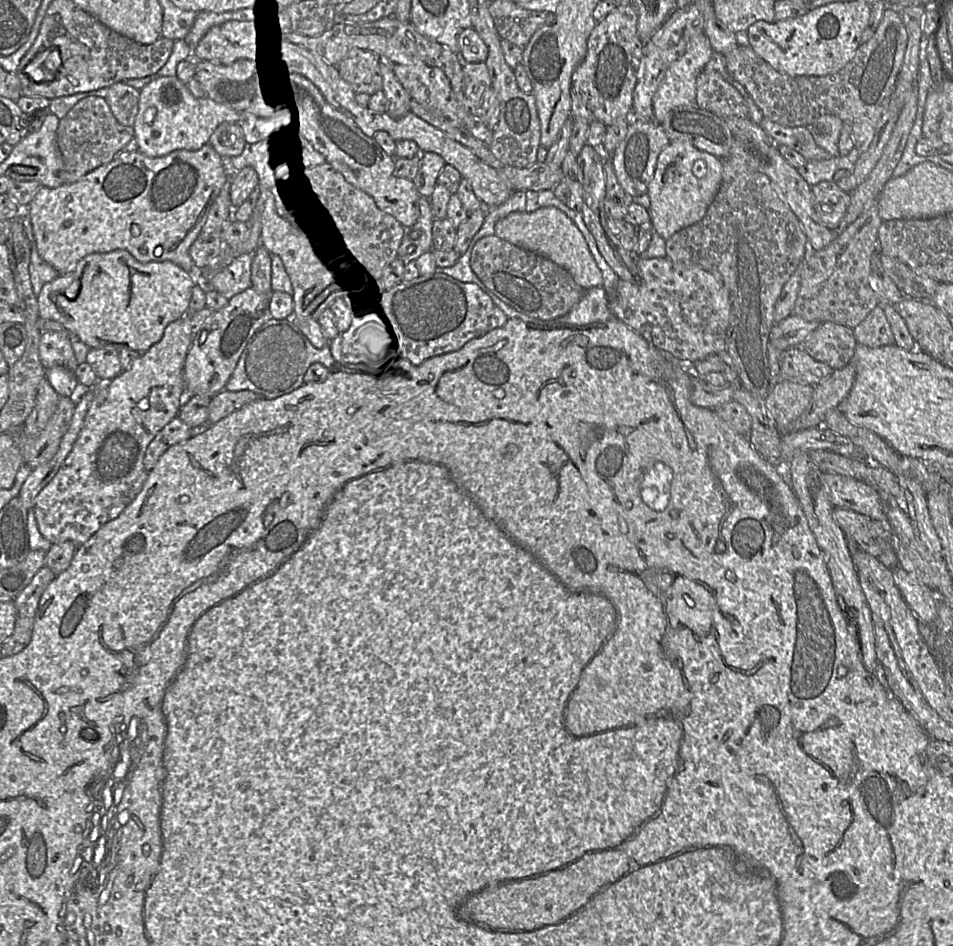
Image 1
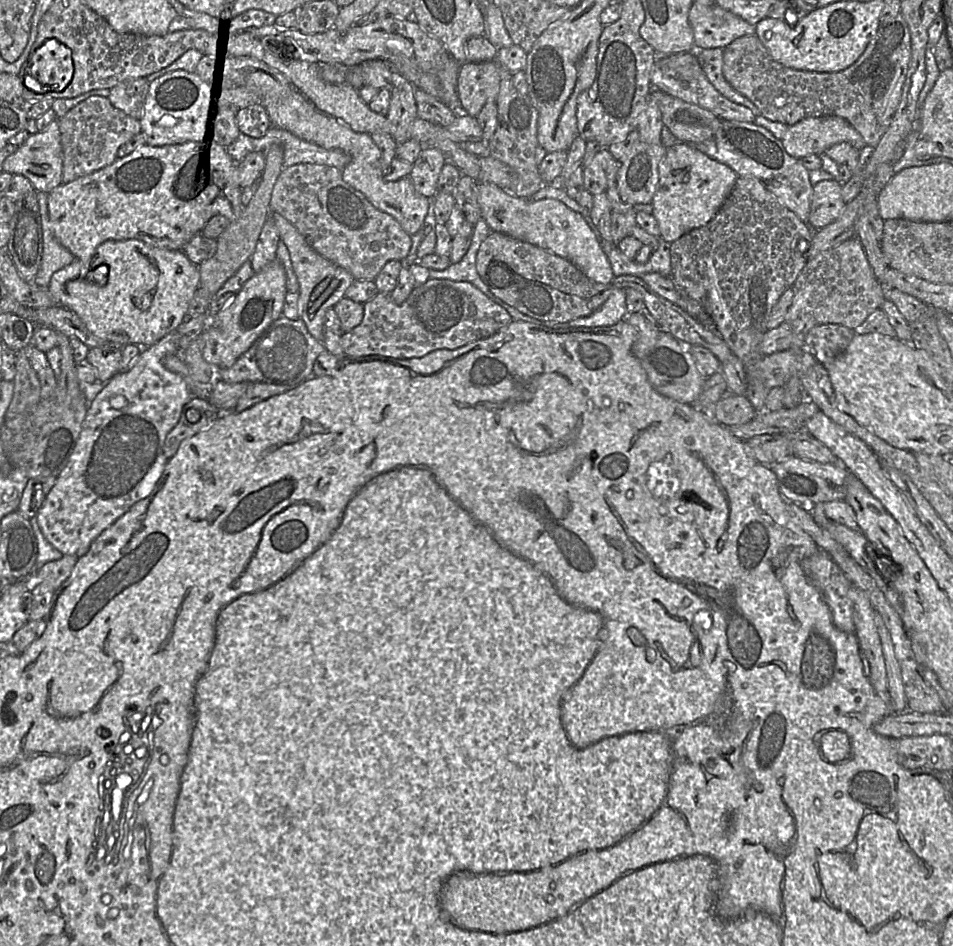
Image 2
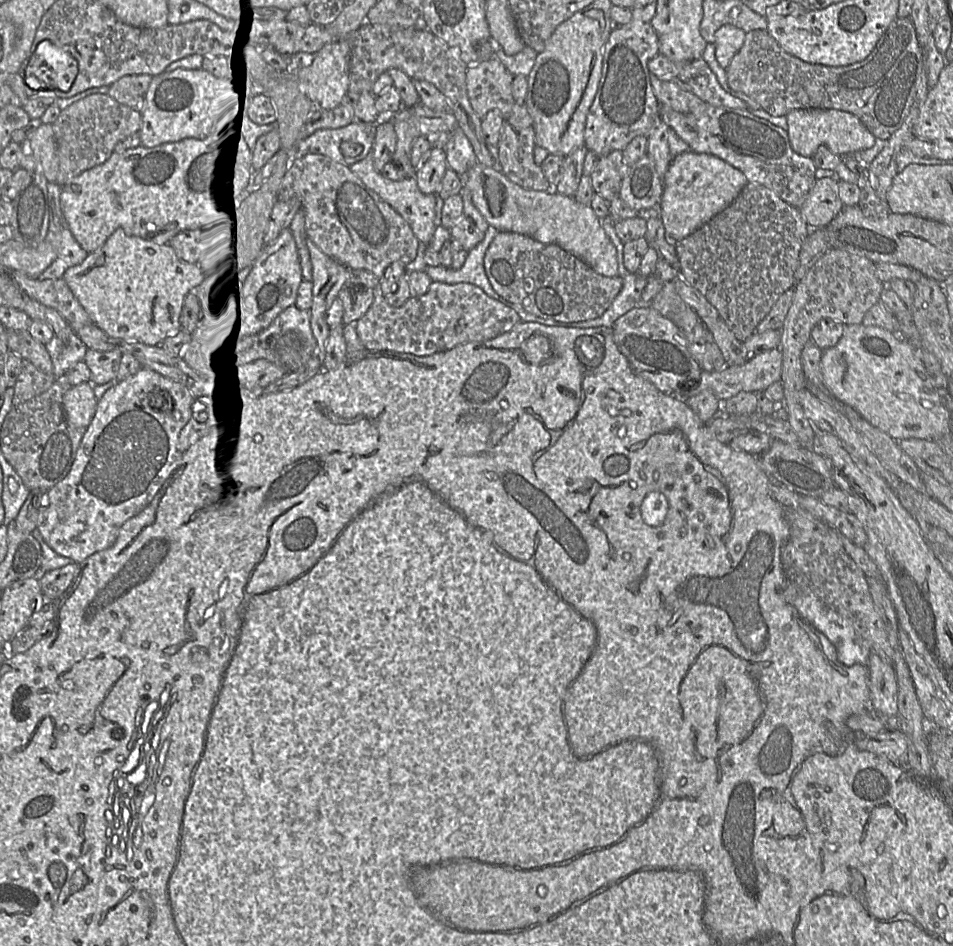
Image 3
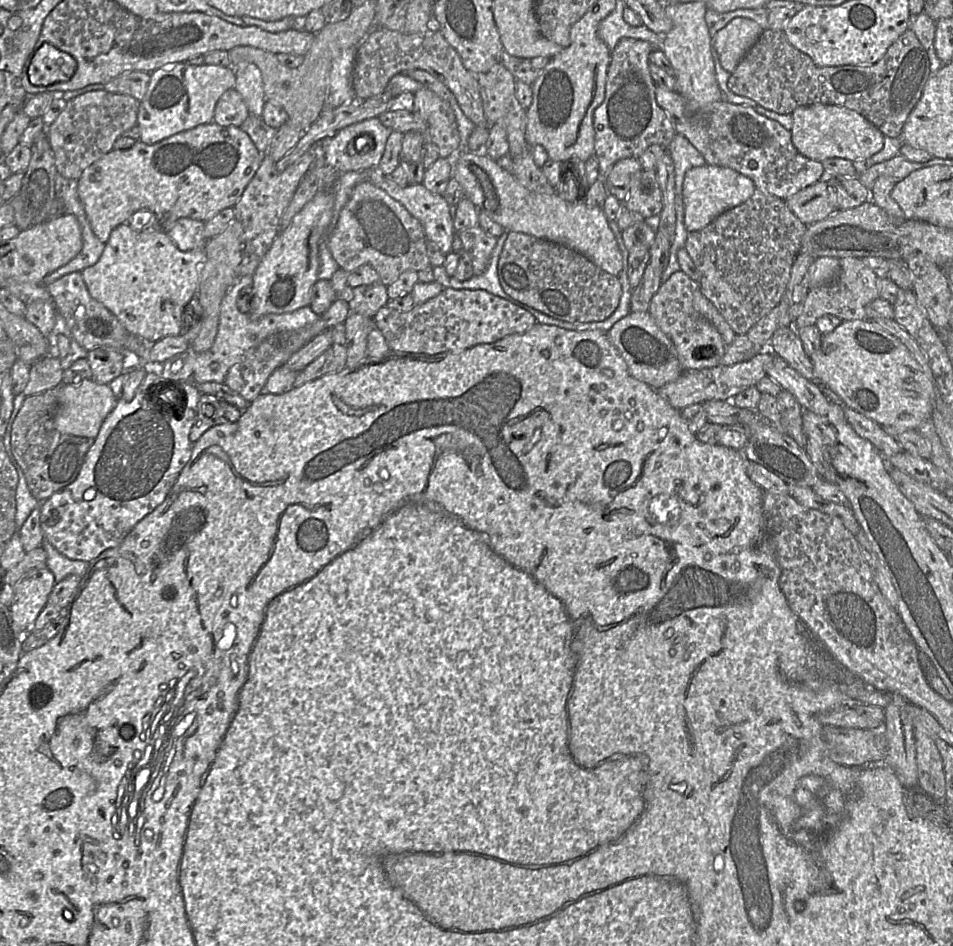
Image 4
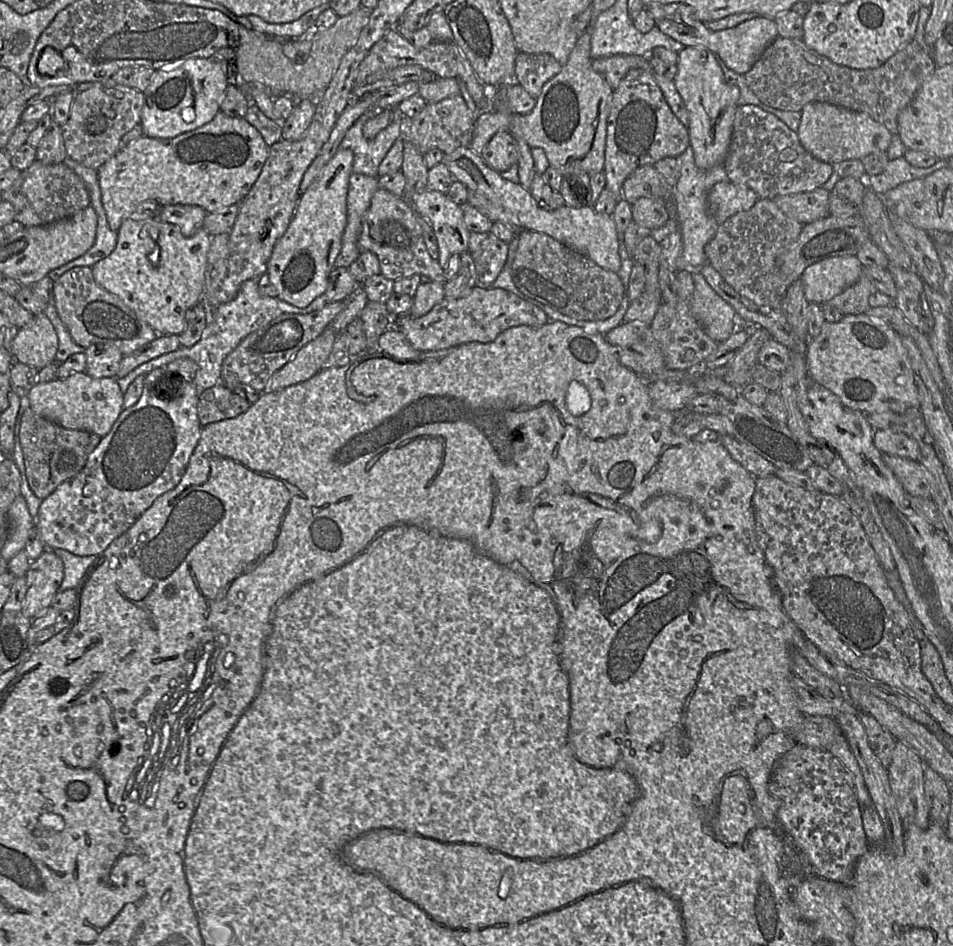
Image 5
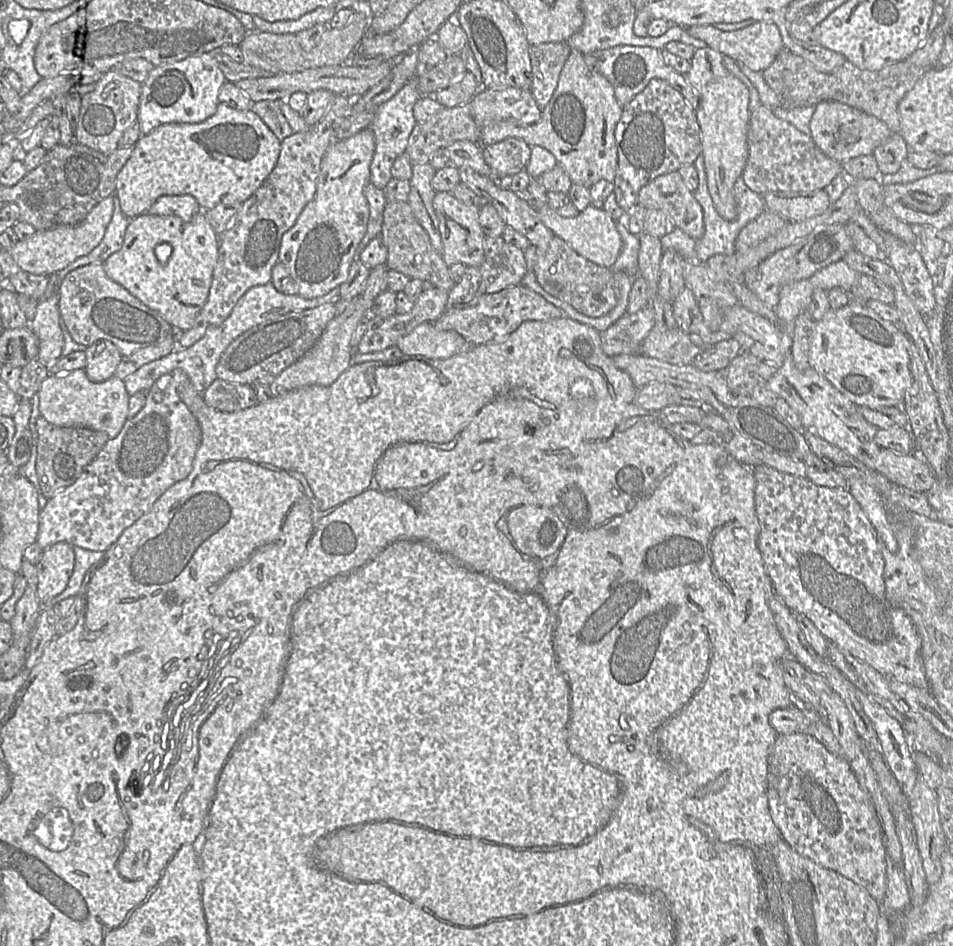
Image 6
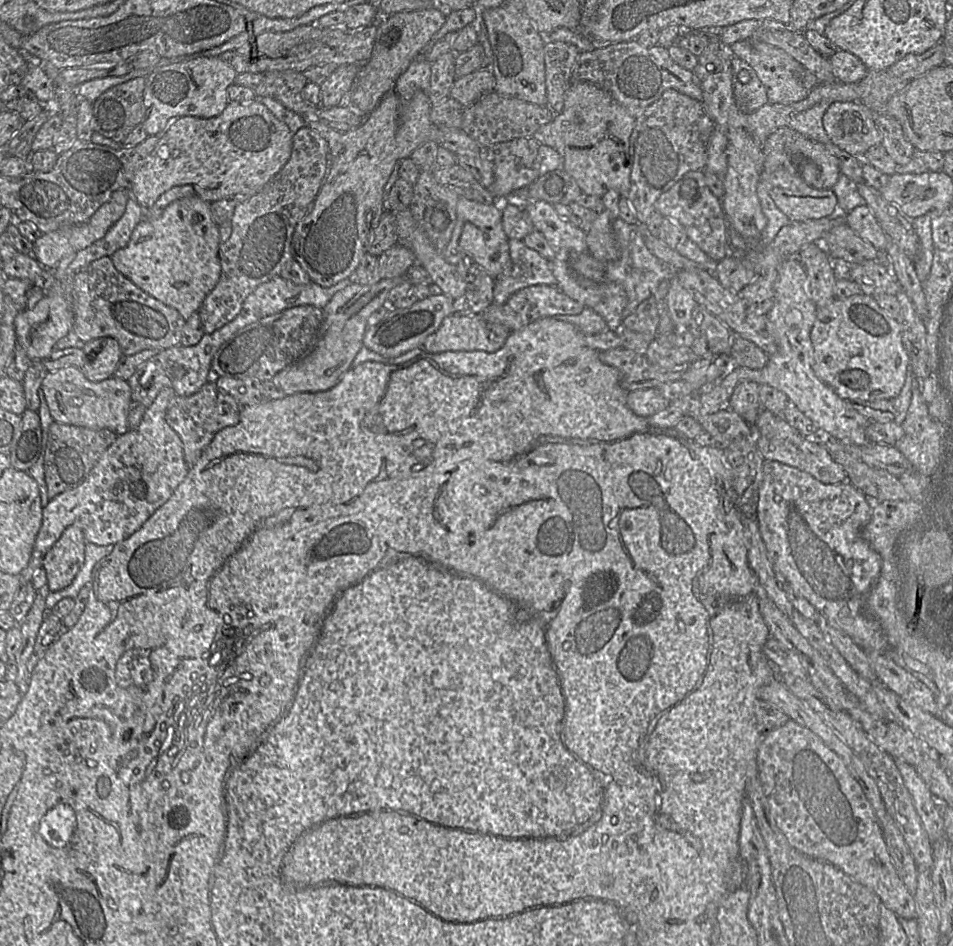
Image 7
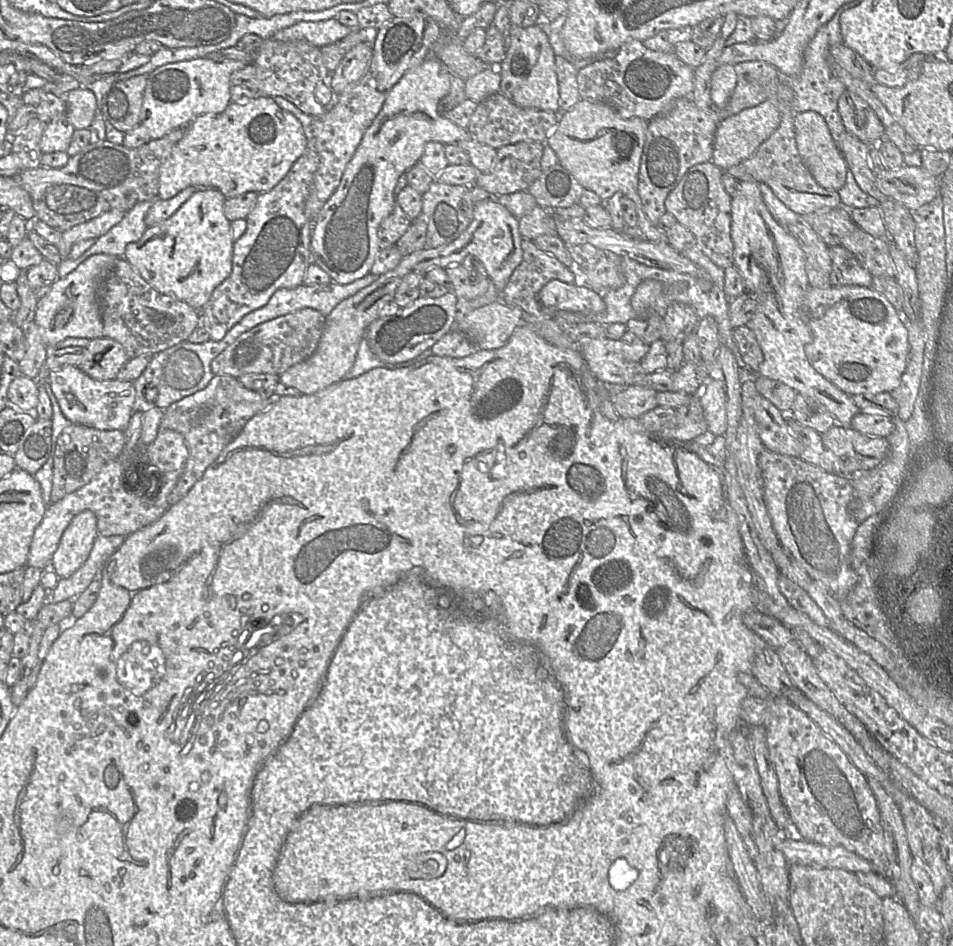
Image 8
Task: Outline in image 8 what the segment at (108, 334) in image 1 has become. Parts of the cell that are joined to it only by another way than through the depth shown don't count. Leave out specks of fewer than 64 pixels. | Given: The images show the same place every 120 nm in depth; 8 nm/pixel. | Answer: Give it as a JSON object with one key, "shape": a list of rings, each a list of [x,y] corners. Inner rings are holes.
{"shape":[[[216,189],[197,190],[169,218],[147,227],[139,241],[126,246],[123,259],[158,292],[201,311],[215,288],[232,271],[231,222],[224,214],[225,196]]]}

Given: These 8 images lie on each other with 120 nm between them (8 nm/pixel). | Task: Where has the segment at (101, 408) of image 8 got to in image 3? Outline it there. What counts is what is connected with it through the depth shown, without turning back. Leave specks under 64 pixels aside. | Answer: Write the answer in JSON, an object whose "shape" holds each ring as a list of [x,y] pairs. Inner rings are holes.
{"shape":[[[82,383],[71,387],[63,399],[68,424],[78,429],[86,429],[95,415],[97,404],[93,384]]]}

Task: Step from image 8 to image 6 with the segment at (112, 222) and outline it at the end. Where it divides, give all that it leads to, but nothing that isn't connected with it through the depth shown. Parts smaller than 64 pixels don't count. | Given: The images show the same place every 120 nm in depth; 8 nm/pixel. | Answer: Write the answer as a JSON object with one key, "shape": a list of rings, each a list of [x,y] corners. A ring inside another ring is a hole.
{"shape":[[[114,195],[108,196],[96,204],[80,223],[36,231],[28,238],[19,240],[11,249],[7,250],[20,269],[36,275],[50,276],[77,258],[90,253],[101,242],[113,212]]]}

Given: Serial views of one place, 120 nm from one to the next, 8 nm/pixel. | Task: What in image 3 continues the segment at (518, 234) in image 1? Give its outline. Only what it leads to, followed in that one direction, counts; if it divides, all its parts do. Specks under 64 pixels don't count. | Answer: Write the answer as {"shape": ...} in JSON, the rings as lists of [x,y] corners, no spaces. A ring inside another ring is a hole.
{"shape":[[[476,163],[461,176],[463,187],[469,190],[472,202],[484,216],[490,226],[499,232],[513,232],[529,236],[534,240],[555,244],[563,250],[573,254],[587,263],[595,272],[607,277],[617,277],[617,250],[602,227],[601,220],[593,209],[580,204],[573,197],[559,194],[557,191],[534,191],[522,188],[511,182],[506,175],[494,168]],[[487,178],[493,178],[499,183],[491,181],[496,189],[495,198],[489,204],[485,194],[484,183]]]}

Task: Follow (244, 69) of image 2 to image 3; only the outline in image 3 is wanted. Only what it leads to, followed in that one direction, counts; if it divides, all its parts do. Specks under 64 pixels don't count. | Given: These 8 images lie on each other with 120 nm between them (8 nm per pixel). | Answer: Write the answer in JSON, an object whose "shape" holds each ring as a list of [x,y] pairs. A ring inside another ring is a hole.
{"shape":[[[373,148],[368,155],[349,166],[350,170],[357,175],[362,182],[372,189],[378,196],[388,203],[395,211],[397,211],[405,221],[410,225],[413,233],[418,240],[428,245],[432,240],[436,224],[435,224],[435,206],[436,195],[423,193],[418,185],[415,177],[406,177],[401,180],[390,180],[385,178],[381,172],[376,170],[373,161]]]}

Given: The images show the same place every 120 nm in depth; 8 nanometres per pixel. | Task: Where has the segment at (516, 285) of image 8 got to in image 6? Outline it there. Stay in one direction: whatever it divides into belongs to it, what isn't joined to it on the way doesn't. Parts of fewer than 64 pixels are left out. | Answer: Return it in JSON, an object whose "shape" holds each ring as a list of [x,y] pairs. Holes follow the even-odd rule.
{"shape":[[[486,236],[484,239],[484,261],[480,266],[480,270],[486,293],[494,293],[521,284],[528,267],[523,250],[507,243],[501,236]]]}

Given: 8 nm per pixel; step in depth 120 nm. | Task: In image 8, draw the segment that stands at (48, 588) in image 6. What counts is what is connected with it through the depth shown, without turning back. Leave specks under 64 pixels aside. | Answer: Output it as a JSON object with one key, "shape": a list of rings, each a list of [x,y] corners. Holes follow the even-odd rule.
{"shape":[[[85,510],[72,519],[49,566],[59,579],[70,577],[86,562],[97,536],[97,518],[92,511]]]}

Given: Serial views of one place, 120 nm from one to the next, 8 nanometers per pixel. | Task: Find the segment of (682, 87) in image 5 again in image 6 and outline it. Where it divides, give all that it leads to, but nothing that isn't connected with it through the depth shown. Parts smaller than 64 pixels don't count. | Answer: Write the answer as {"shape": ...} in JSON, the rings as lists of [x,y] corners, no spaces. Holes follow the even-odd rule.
{"shape":[[[712,48],[696,49],[685,78],[699,99],[695,110],[701,132],[701,155],[704,159],[707,187],[717,212],[731,221],[738,215],[734,187],[749,156],[747,133],[751,112],[747,87],[726,69],[722,59],[723,55]]]}

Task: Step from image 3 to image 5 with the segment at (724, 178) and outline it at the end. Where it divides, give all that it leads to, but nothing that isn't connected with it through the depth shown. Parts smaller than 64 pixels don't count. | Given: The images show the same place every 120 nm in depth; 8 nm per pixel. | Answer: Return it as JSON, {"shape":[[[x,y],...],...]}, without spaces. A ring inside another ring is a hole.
{"shape":[[[731,181],[716,183],[707,198],[709,211],[719,224],[738,212],[749,210],[758,199],[753,190]]]}

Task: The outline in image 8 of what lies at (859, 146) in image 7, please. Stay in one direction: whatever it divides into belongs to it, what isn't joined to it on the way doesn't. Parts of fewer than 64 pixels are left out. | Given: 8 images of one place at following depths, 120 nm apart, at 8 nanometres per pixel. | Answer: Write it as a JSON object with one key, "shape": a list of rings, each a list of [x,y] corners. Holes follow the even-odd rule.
{"shape":[[[845,91],[838,100],[838,111],[846,130],[862,142],[877,146],[884,137],[884,127],[873,109],[855,93]]]}

